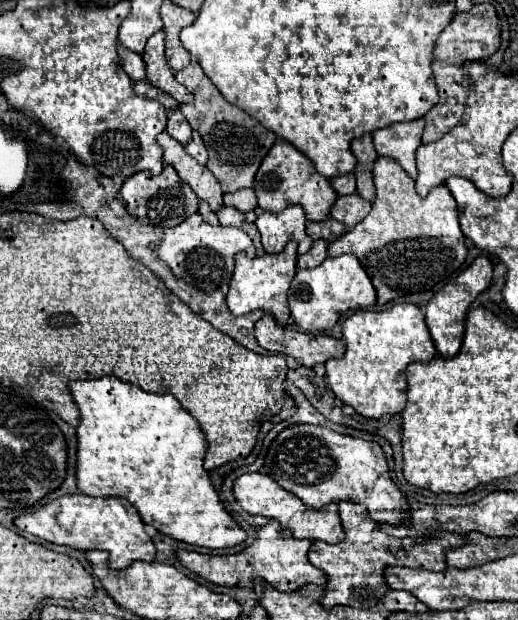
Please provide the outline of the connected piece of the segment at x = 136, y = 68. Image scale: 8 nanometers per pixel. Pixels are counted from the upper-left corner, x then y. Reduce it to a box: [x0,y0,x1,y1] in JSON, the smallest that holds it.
[118,46,146,82]

